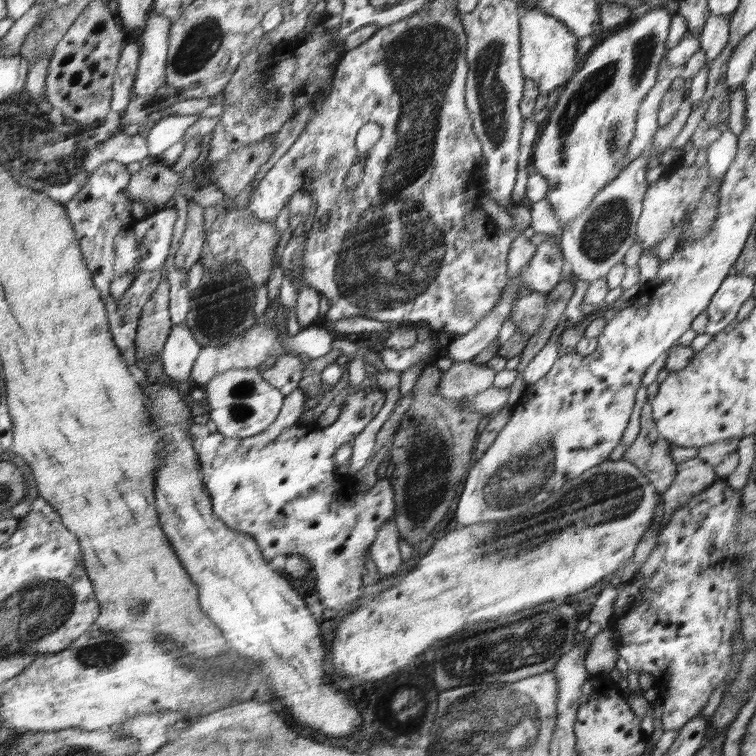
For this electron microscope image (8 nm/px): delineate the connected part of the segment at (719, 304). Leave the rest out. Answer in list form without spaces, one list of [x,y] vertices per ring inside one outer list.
[[[732,272],[718,287],[707,308],[708,324],[706,333],[722,332],[737,317],[740,307],[753,294],[754,276]]]

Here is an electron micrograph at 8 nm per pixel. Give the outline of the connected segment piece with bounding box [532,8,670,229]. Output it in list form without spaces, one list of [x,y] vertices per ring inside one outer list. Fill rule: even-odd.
[[[654,8],[658,12],[647,12],[641,18],[638,18],[634,23],[628,23],[623,25],[614,36],[610,36],[603,41],[597,41],[595,47],[586,56],[585,66],[573,75],[571,81],[563,86],[560,92],[560,96],[557,98],[554,109],[551,110],[550,118],[548,118],[548,124],[544,126],[540,140],[532,157],[533,165],[538,173],[540,173],[547,180],[548,192],[545,199],[552,205],[554,209],[555,217],[559,220],[559,225],[563,227],[567,222],[574,220],[577,216],[580,216],[588,205],[594,200],[594,197],[602,188],[604,188],[616,175],[616,168],[619,162],[625,160],[627,156],[629,144],[633,140],[636,133],[636,122],[638,122],[639,108],[643,105],[643,101],[653,86],[655,86],[656,72],[658,72],[658,66],[660,62],[664,60],[664,54],[666,54],[666,36],[668,36],[668,28],[670,28],[670,12],[666,12],[664,8]]]

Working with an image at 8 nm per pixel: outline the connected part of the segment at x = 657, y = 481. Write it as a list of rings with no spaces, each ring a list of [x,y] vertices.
[[[645,403],[641,408],[639,434],[630,448],[627,448],[625,458],[634,463],[660,493],[670,487],[677,474],[676,462],[670,454],[670,444],[657,430],[651,403]]]

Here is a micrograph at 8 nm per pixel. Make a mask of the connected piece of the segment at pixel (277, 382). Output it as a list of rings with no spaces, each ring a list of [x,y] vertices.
[[[289,353],[279,357],[272,367],[259,375],[286,396],[298,389],[300,379],[305,372],[305,364],[300,357]]]

